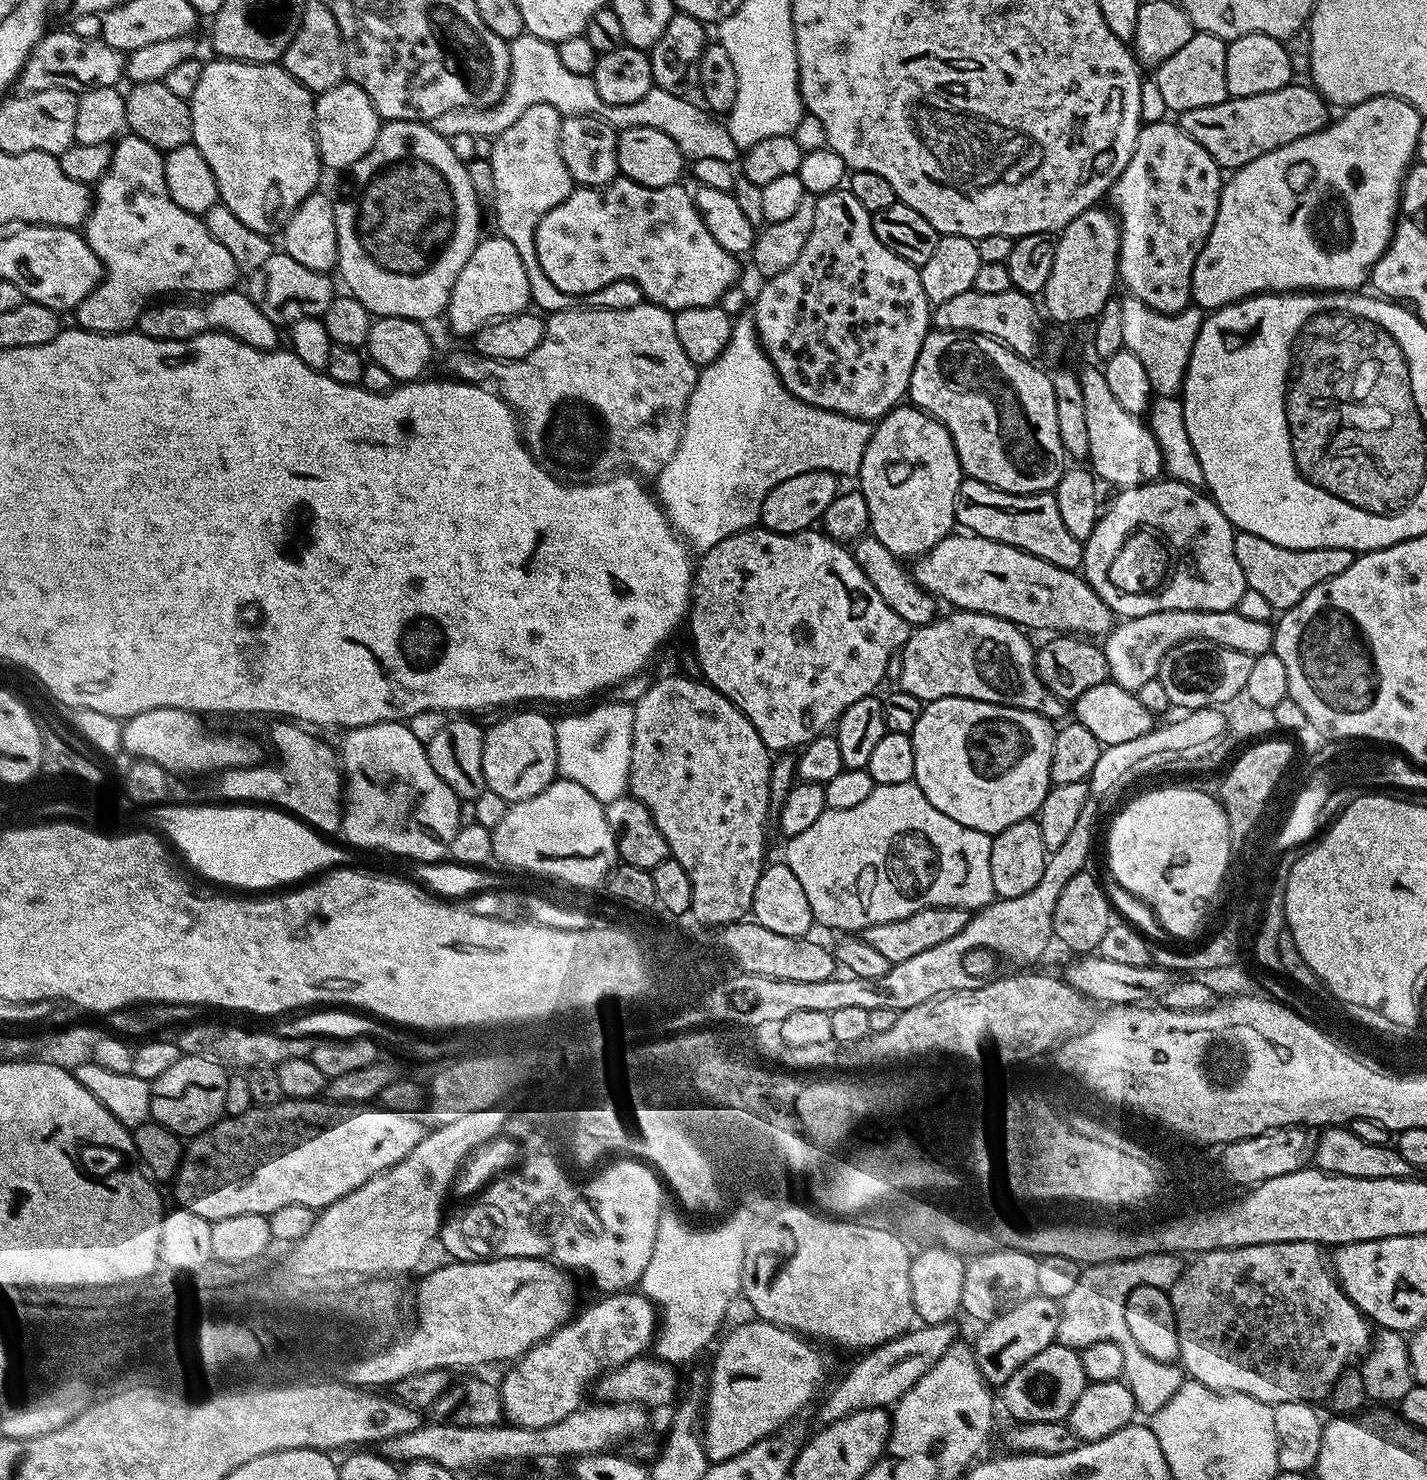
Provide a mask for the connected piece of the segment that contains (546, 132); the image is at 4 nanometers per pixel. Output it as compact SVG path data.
M539 104L530 106L510 130L495 137L490 153L494 170L494 190L496 191L496 223L499 235L508 239L510 246L518 250L518 258L522 258L522 266L526 266L526 278L530 282L531 303L541 313L551 314L567 308L577 307L577 297L566 294L546 278L536 253L536 231L538 222L554 206L561 204L572 192L574 181L570 170L566 170L566 162L562 162L562 154L558 146L560 121L562 117L554 106Z

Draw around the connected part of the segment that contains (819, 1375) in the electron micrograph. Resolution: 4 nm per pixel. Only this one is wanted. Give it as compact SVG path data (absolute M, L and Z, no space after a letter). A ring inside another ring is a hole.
M759 1318L729 1332L712 1360L712 1376L710 1372L706 1380L702 1439L704 1453L712 1462L734 1458L754 1442L779 1432L817 1399L816 1391L824 1380L823 1354L800 1333Z

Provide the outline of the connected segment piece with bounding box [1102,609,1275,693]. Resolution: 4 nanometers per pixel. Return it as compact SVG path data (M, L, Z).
M1164 610L1155 611L1154 614L1127 617L1117 623L1112 631L1103 639L1102 649L1106 658L1108 675L1111 683L1122 686L1122 690L1136 693L1142 690L1145 682L1157 679L1160 675L1162 658L1176 645L1182 642L1200 640L1210 641L1212 644L1228 648L1232 644L1272 644L1275 629L1267 621L1258 621L1246 618L1239 610L1230 611L1190 611L1190 610Z

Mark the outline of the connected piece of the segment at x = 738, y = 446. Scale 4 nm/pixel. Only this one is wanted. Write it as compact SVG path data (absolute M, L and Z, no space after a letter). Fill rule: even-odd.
M741 314L732 321L732 333L722 350L722 354L718 354L718 358L714 362L703 365L699 369L696 385L690 394L690 402L684 415L684 433L680 439L680 445L674 454L674 458L670 458L670 462L666 462L666 466L661 470L660 475L655 477L654 484L656 484L656 488L654 487L654 492L659 499L661 508L664 509L664 515L667 516L668 523L676 529L677 533L693 549L707 550L734 534L747 532L748 529L757 527L760 524L762 502L766 498L766 494L770 494L770 490L774 490L774 486L778 486L778 482L786 482L786 478L794 478L794 474L802 474L803 472L839 473L841 471L839 460L843 456L859 458L862 454L866 454L866 446L872 437L872 430L873 425L867 420L850 418L837 412L815 408L806 402L802 402L794 394L790 394L790 390L786 390L786 386L780 381L778 370L772 365L768 355L765 354L764 347L760 345L760 339L756 336L755 319L751 315Z

